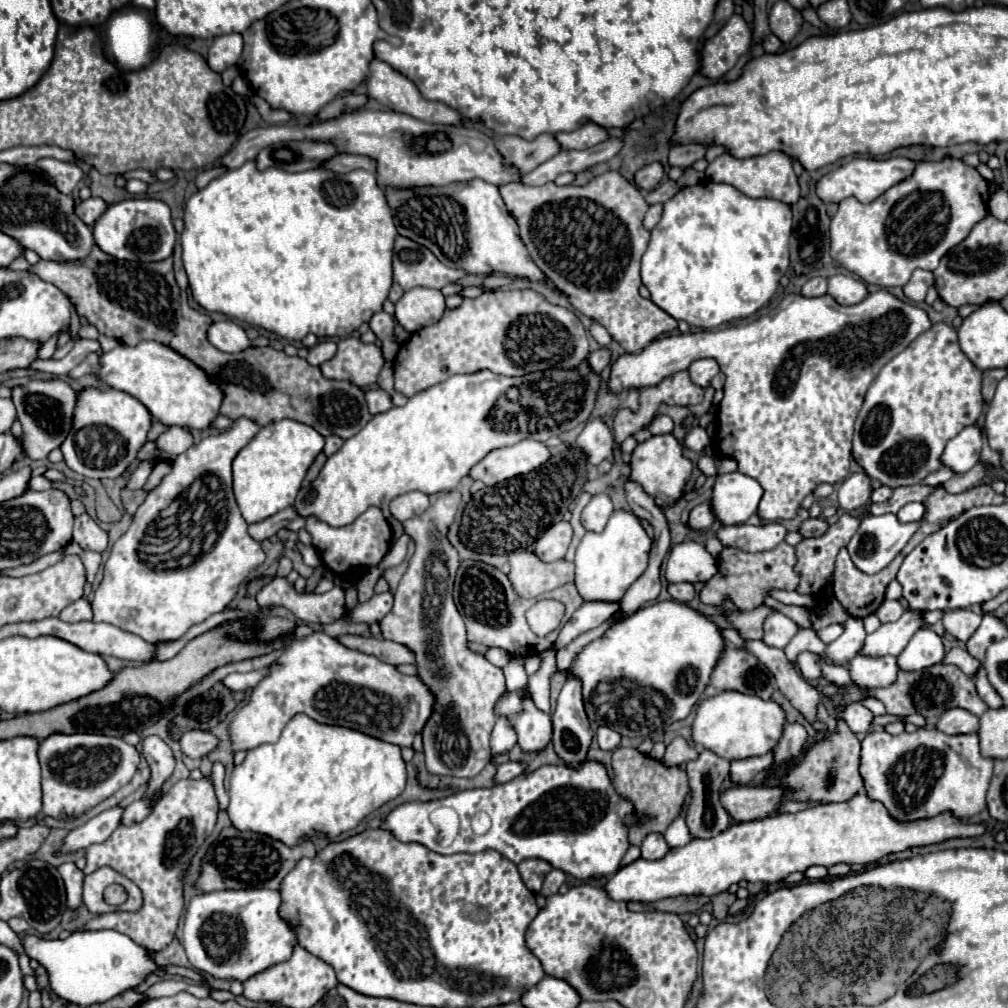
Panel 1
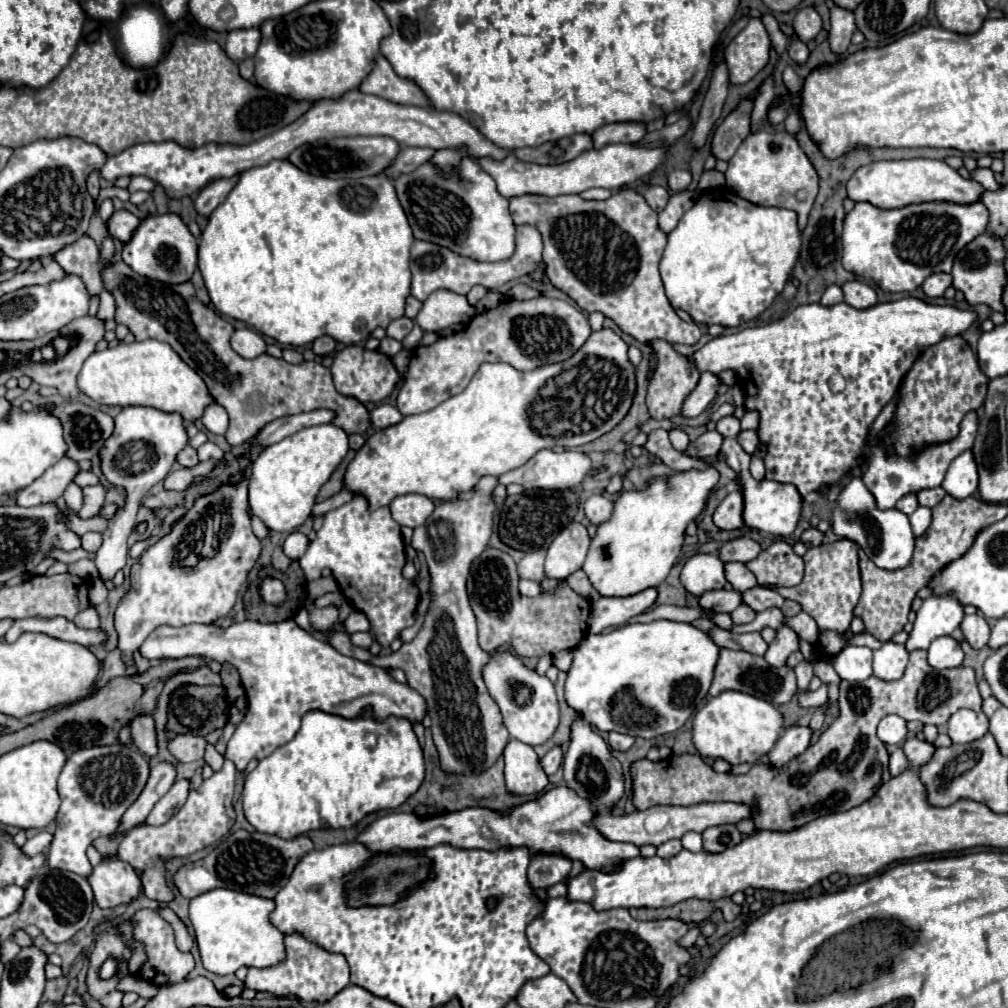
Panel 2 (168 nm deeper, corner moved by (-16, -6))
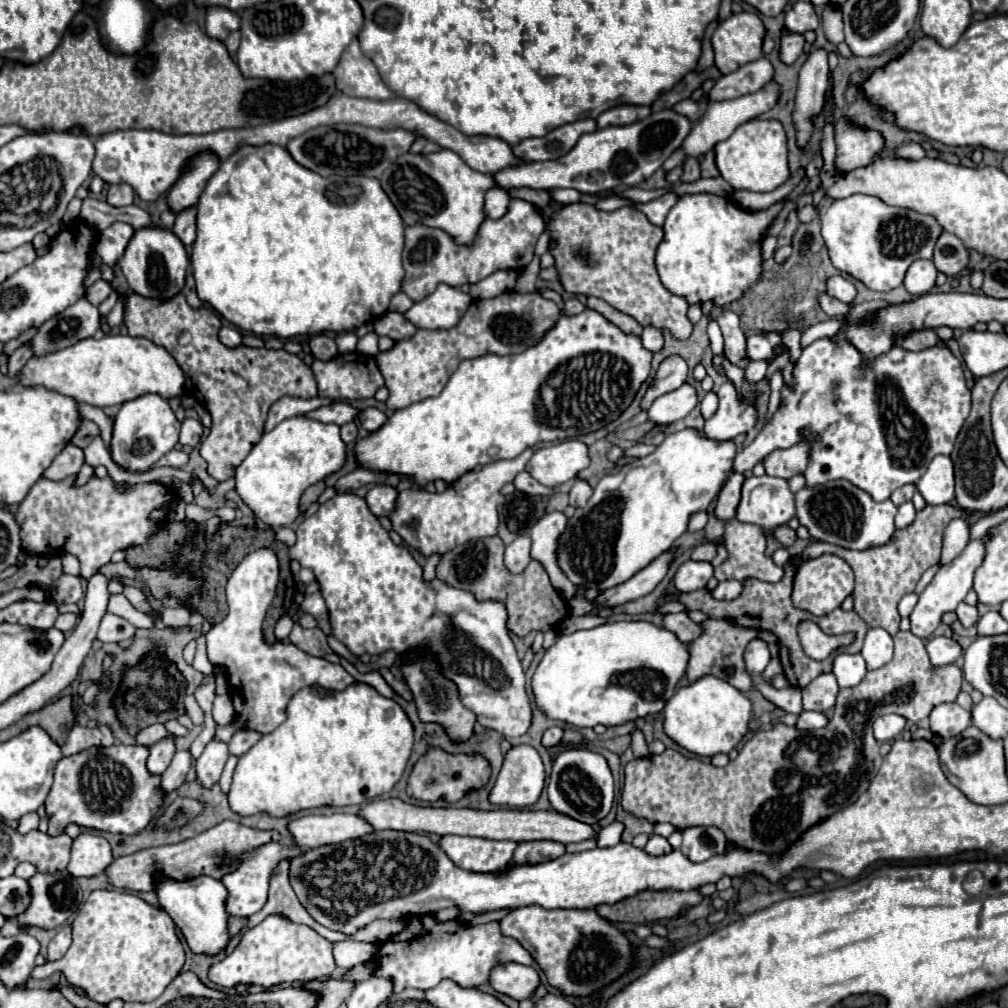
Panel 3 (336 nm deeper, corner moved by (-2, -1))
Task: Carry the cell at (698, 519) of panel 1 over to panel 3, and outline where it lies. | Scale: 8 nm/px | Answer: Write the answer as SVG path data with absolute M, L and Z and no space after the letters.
M732 473L728 477L728 481L724 483L724 487L720 489L720 495L716 499L716 507L714 507L714 515L720 521L730 521L736 515L736 507L740 503L740 487L742 487L744 475L742 473Z

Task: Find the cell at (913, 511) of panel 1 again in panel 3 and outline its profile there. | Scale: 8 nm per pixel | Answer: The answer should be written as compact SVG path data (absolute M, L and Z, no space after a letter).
M912 501L900 505L900 507L898 507L898 513L896 513L896 529L908 527L908 525L914 521L914 515L916 515L916 509L914 509Z

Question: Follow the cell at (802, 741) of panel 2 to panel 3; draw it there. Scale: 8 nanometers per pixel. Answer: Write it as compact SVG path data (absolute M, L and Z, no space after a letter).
M804 711L798 715L798 721L796 721L796 729L820 729L822 725L826 725L826 717L822 713L816 713L816 711Z

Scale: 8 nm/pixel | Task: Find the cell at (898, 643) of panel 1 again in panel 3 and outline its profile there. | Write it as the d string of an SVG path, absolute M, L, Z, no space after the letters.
M976 539L976 541L970 541L968 547L964 549L964 553L954 559L952 563L948 565L942 565L936 575L932 577L932 581L928 583L928 587L918 595L918 603L914 607L914 611L910 613L910 631L920 637L920 639L928 639L936 629L938 625L942 623L942 615L944 613L950 613L956 609L956 605L960 601L964 601L966 593L972 589L972 577L974 577L974 569L982 563L982 541L984 539Z

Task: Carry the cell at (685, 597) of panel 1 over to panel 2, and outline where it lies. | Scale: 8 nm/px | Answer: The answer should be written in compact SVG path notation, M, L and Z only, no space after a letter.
M712 590L700 596L700 606L714 612L734 612L742 604L742 592L738 590Z

